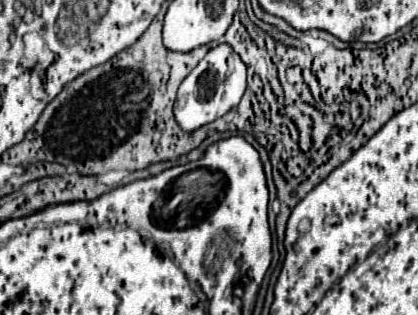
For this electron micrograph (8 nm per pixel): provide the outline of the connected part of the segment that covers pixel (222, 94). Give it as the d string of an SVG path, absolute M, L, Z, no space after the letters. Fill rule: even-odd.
M213 43L209 53L199 61L199 65L183 79L177 101L175 101L175 119L183 131L191 133L217 117L233 109L247 89L247 65L233 51L229 43Z

